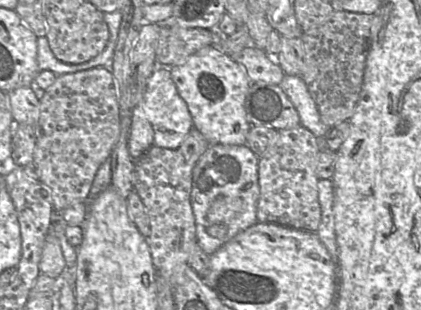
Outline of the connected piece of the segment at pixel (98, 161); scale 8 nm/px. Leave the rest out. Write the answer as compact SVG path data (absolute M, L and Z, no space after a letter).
M95 67L87 70L77 71L74 73L65 73L57 75L54 83L45 90L40 100L39 118L35 125L36 146L34 150L33 161L37 164L40 171L39 181L45 184L52 197L52 205L55 212L62 212L66 207L74 202L88 200L89 192L100 165L110 157L112 148L118 140L120 133L120 113L119 104L116 96L115 79L112 72L105 67Z

